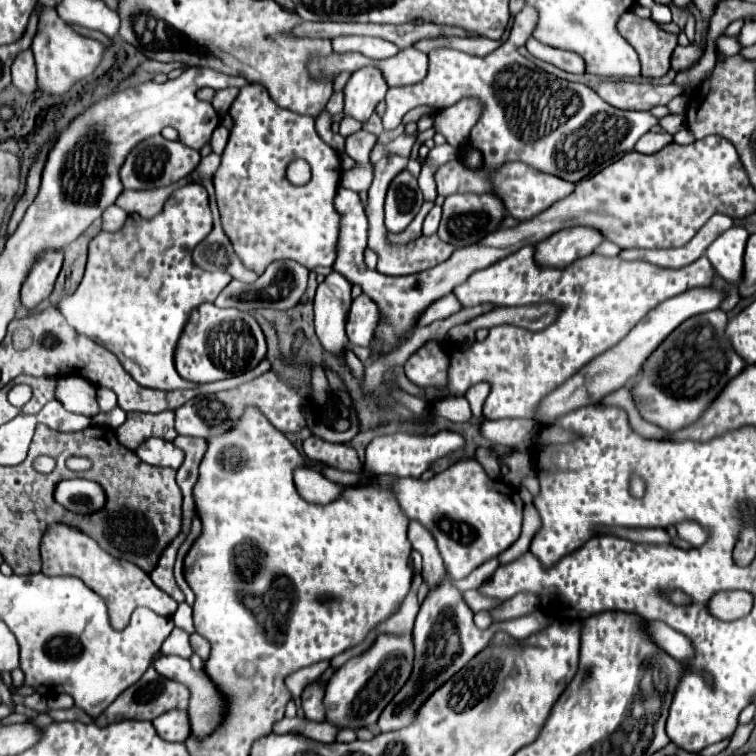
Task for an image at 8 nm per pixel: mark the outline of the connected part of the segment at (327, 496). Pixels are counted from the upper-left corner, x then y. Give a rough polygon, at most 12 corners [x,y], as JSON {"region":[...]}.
{"region":[[310,467],[294,471],[305,501],[328,504],[348,487]]}

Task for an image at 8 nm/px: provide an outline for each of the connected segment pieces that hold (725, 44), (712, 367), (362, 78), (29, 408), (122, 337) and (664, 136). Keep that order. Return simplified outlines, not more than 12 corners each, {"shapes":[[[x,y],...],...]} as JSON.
{"shapes":[[[722,37],[716,41],[720,55],[736,55],[742,49],[738,37]],[[726,313],[684,321],[632,387],[668,431],[696,423],[746,363]],[[378,67],[352,73],[344,87],[348,117],[368,121],[388,83]],[[20,375],[16,383],[32,387],[24,413],[38,413],[56,387],[54,377]],[[188,183],[90,243],[56,307],[140,386],[174,367],[190,313],[230,283],[192,263],[212,231]],[[646,133],[634,149],[656,153],[672,143],[670,133]]]}

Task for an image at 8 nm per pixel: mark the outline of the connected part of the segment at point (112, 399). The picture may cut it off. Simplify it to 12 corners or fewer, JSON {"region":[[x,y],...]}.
{"region":[[98,389],[100,413],[110,413],[118,407],[116,393]]}

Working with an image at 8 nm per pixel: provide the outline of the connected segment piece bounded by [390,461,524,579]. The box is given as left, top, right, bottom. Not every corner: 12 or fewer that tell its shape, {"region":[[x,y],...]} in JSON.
{"region":[[478,461],[390,490],[450,579],[520,536],[518,491]]}

